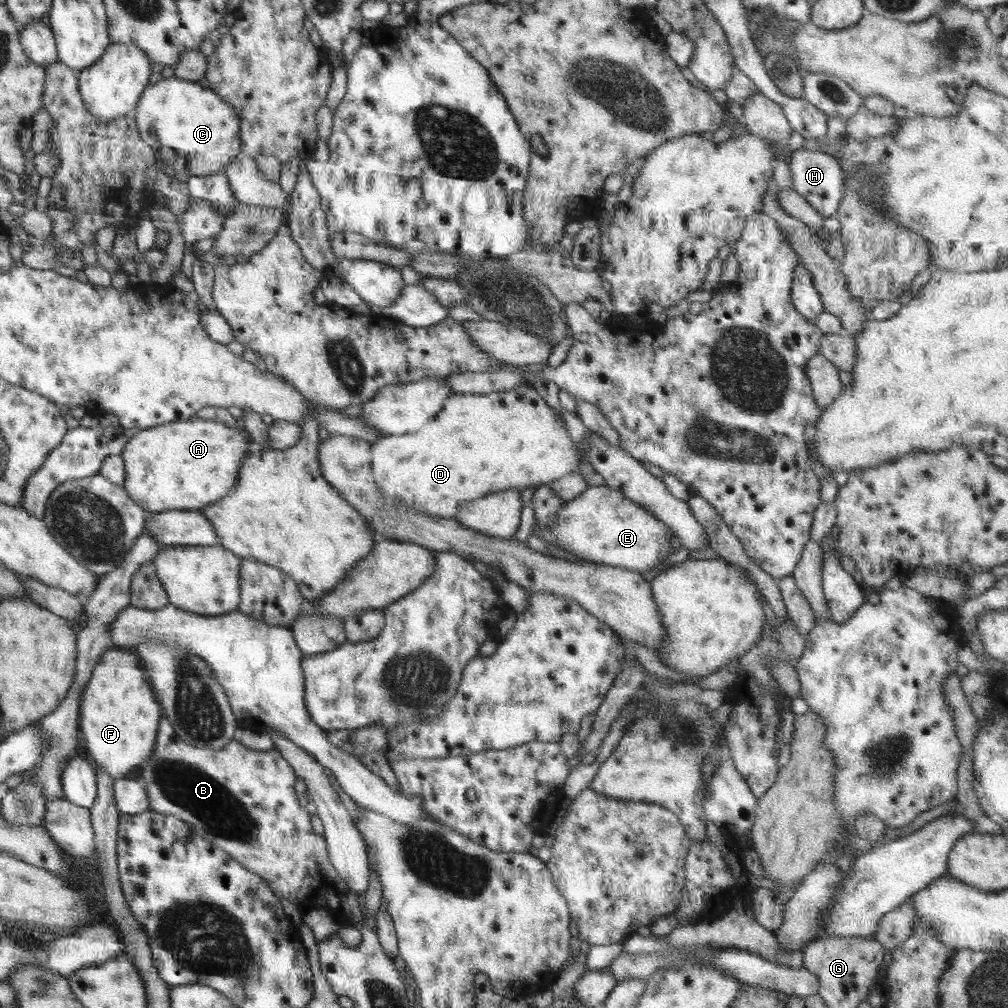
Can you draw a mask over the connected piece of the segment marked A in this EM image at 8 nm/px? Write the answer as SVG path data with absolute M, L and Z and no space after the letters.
M195 417L137 431L120 454L125 468L123 486L134 503L143 507L147 513L170 509L201 510L205 506L216 505L229 496L240 480L240 470L248 457L248 434L244 429L244 426L229 426L228 423Z

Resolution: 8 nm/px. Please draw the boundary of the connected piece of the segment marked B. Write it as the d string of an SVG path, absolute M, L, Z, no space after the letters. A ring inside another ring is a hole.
M162 718L156 748L138 778L146 787L150 809L188 822L196 835L216 844L233 855L242 866L261 875L280 898L289 899L304 911L326 909L342 925L353 925L366 931L366 912L358 906L357 894L333 866L325 838L312 832L310 814L298 806L294 794L296 774L281 751L274 748L269 751L250 750L236 740L217 751L192 746L177 735L176 728L166 718Z

